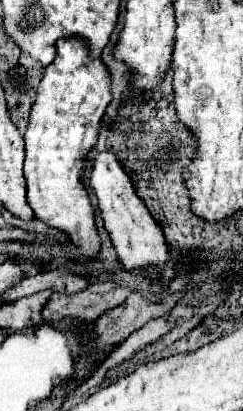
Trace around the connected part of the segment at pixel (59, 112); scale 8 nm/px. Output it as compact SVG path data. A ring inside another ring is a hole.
M58 39L56 41L56 61L44 69L44 77L36 87L36 101L30 109L28 127L24 133L26 141L26 161L24 161L24 175L28 181L28 205L34 209L36 219L42 223L60 229L68 235L68 239L78 247L78 255L86 259L98 259L100 253L100 235L94 223L94 207L88 197L88 189L82 183L88 153L96 145L100 123L104 111L112 99L110 95L110 75L104 67L102 59L90 59L88 47L82 39Z

